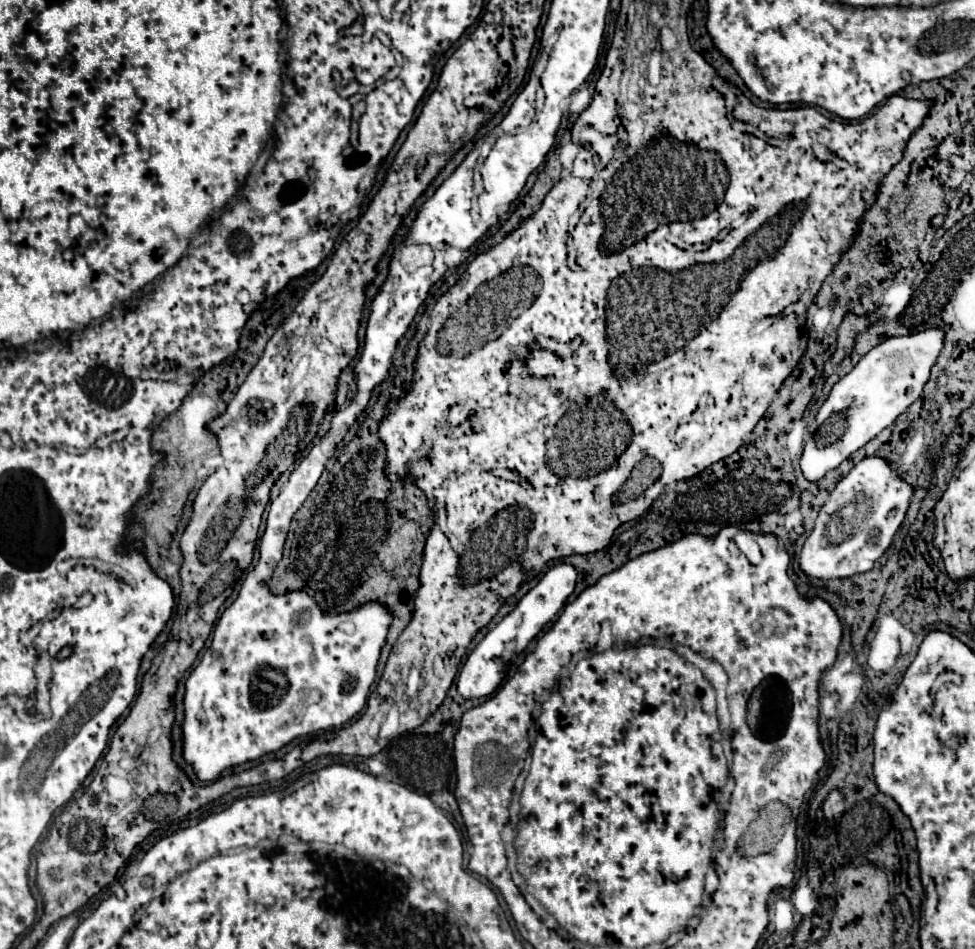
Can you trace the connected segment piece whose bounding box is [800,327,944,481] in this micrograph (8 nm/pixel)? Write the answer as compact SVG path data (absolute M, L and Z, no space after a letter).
M928 327L906 337L888 337L870 353L866 353L858 365L842 377L826 403L816 415L816 427L812 439L806 443L800 467L810 481L818 481L826 471L836 469L854 451L864 447L872 437L886 429L902 411L908 409L920 395L930 379L930 371L944 347L944 329Z

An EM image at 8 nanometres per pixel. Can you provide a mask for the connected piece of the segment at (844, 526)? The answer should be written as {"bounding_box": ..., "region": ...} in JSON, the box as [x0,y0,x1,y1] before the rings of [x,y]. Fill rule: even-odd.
{"bounding_box":[800,457,914,579],"region":[[[864,457],[842,477],[830,499],[820,509],[814,531],[800,553],[800,567],[816,579],[852,577],[870,571],[874,561],[890,547],[894,533],[904,521],[914,487],[906,483],[882,457]]]}

